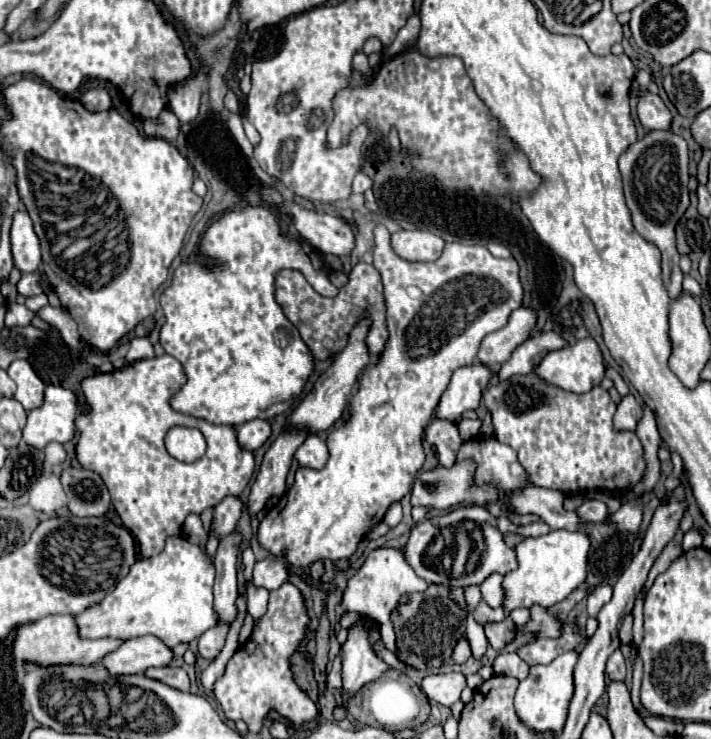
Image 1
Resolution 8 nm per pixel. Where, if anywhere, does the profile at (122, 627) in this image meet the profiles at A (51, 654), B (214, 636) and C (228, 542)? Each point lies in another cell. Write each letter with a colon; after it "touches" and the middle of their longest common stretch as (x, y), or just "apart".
A: touches (92, 638)
B: touches (205, 631)
C: touches (212, 593)

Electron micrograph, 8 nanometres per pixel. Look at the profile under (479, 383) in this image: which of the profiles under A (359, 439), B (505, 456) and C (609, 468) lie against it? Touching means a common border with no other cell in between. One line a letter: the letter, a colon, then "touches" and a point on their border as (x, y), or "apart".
A: touches (449, 384)
B: apart
C: touches (482, 393)

